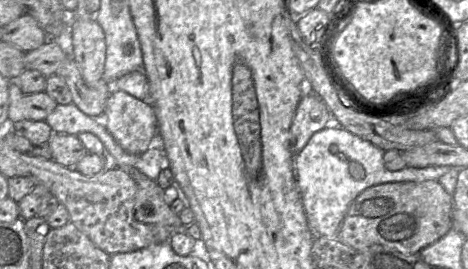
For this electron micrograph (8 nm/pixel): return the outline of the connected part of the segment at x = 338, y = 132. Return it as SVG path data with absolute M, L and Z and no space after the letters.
M330 124L316 132L295 156L297 180L308 223L318 236L339 239L341 223L352 201L365 189L395 182L439 180L451 166L406 167L389 171L384 166L384 151L344 128Z

